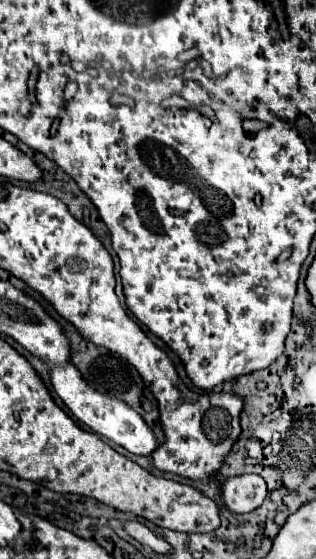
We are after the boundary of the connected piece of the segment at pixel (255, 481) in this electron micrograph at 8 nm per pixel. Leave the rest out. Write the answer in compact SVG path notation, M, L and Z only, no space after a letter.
M243 474L228 478L222 486L222 496L230 512L246 514L256 510L268 496L266 482L257 474Z

